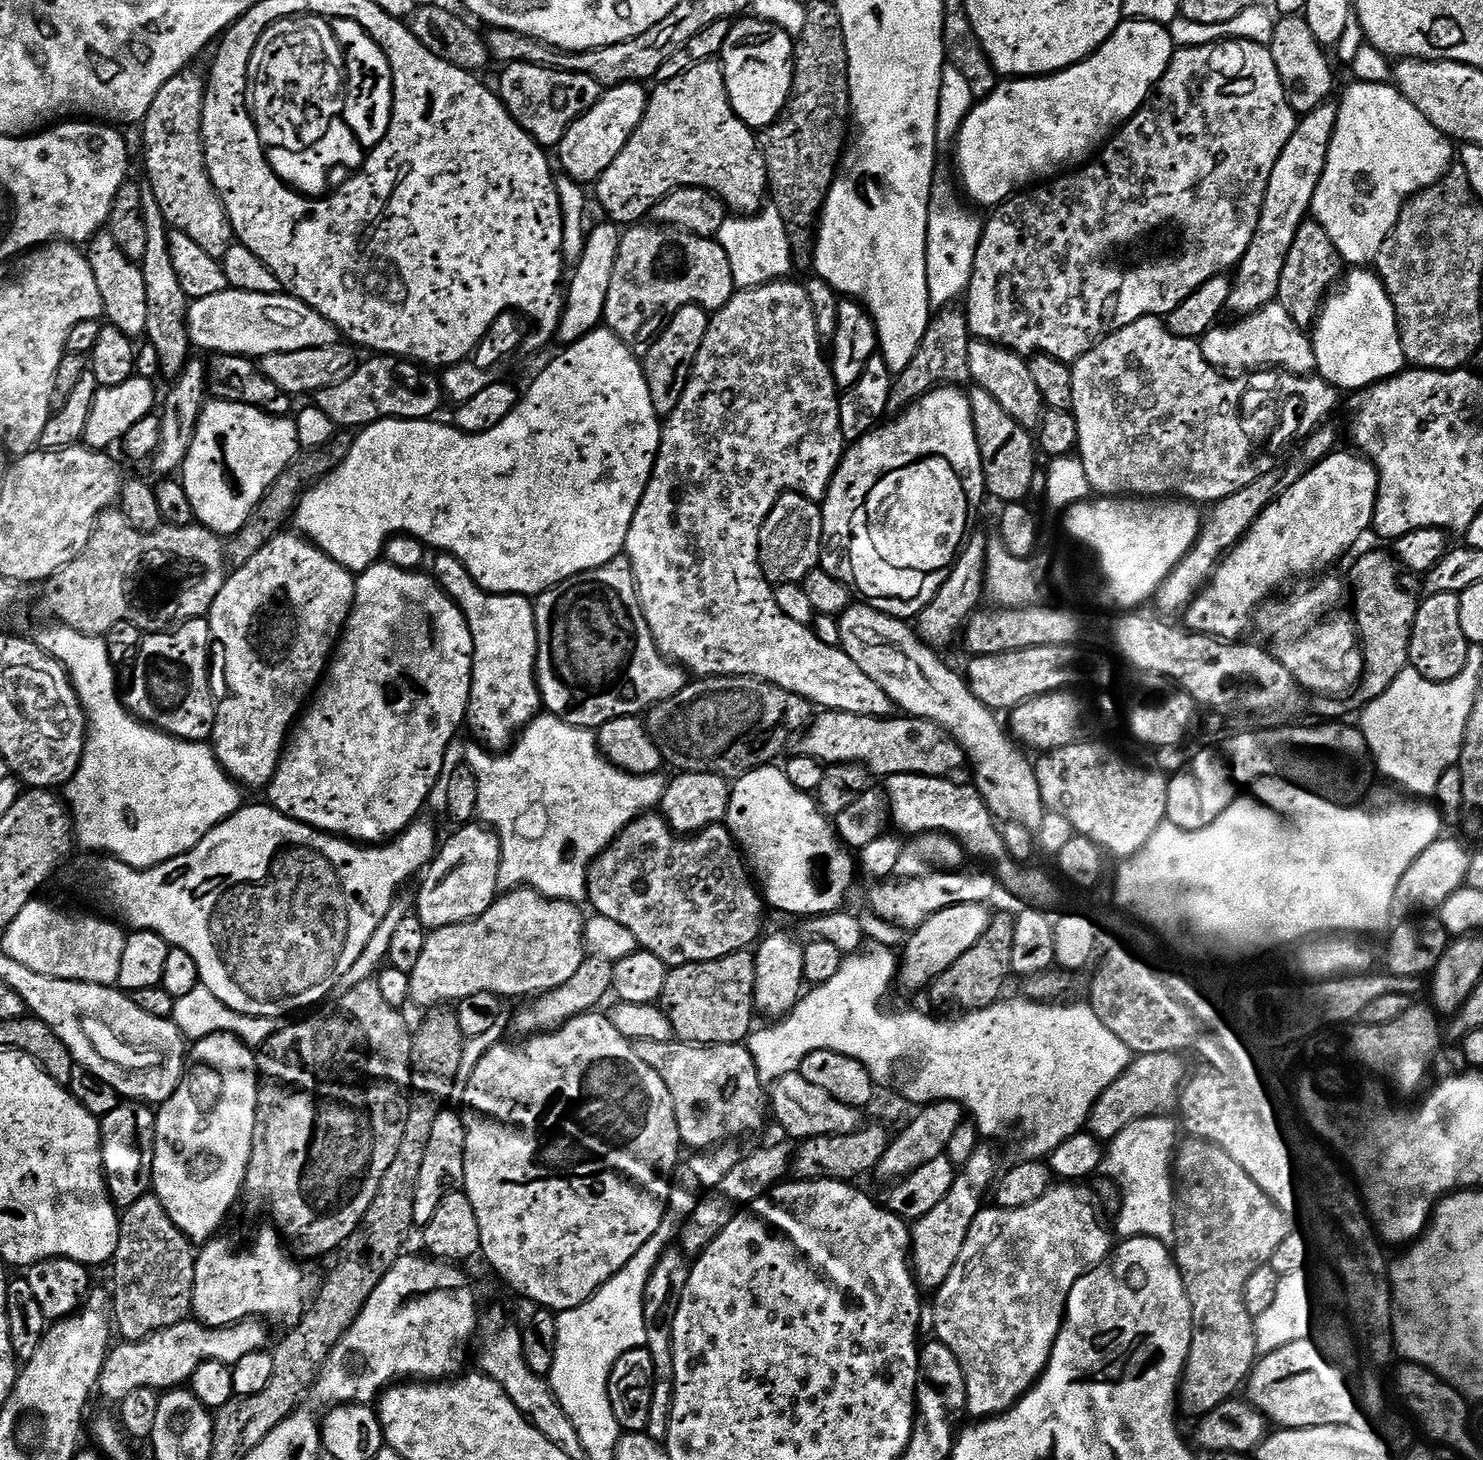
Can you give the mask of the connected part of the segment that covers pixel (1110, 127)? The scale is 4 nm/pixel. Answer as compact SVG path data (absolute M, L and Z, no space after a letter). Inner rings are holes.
M1128 18L1116 27L1114 34L1107 42L1101 44L1097 52L1093 52L1092 55L1074 66L1064 68L1061 72L1054 72L1051 76L1008 78L1003 82L997 83L996 89L991 92L988 97L973 103L971 110L968 111L968 117L962 122L960 132L956 135L954 141L954 149L956 148L956 172L960 175L958 184L962 189L963 195L967 197L973 205L981 204L982 207L988 208L987 210L992 210L995 209L996 205L1003 204L1008 197L1015 196L1017 192L1027 189L1029 186L1036 186L1041 182L1047 182L1053 179L1057 174L1063 173L1069 166L1083 165L1089 157L1099 153L1100 149L1104 147L1106 141L1109 139L1110 134L1123 128L1125 122L1129 120L1134 113L1144 107L1145 102L1148 101L1149 96L1152 95L1152 89L1156 87L1156 84L1162 78L1162 74L1166 74L1168 64L1172 61L1173 51L1174 45L1171 40L1171 34L1165 25L1155 24L1149 20L1133 20Z

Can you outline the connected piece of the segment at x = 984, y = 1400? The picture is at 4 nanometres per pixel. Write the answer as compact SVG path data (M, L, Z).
M1072 1182L1057 1183L1055 1186L1049 1188L1048 1192L1042 1198L1038 1198L1038 1202L1034 1202L1030 1206L1022 1206L1021 1208L998 1208L995 1206L985 1206L981 1208L978 1218L974 1218L974 1222L970 1226L970 1234L966 1234L966 1246L962 1246L962 1254L958 1254L958 1262L954 1262L954 1270L950 1270L950 1278L946 1278L946 1282L935 1293L936 1304L941 1308L942 1311L944 1311L944 1324L937 1326L936 1332L938 1335L940 1335L937 1337L939 1337L947 1348L957 1352L956 1357L958 1358L958 1362L962 1366L965 1378L968 1379L966 1382L966 1398L968 1399L968 1403L966 1405L967 1415L972 1415L972 1418L991 1418L998 1416L1000 1413L1006 1412L1009 1408L1016 1405L1016 1401L1019 1400L1020 1397L1023 1396L1024 1393L1027 1392L1028 1389L1040 1379L1040 1375L1044 1373L1044 1368L1047 1366L1049 1358L1052 1357L1052 1348L1056 1345L1056 1339L1060 1333L1060 1327L1064 1324L1064 1314L1068 1310L1068 1299L1070 1298L1070 1290L1074 1286L1074 1282L1078 1282L1078 1278L1085 1276L1085 1274L1089 1272L1091 1268L1097 1268L1099 1264L1103 1264L1114 1251L1114 1243L1112 1244L1112 1240L1114 1241L1114 1236L1109 1229L1108 1232L1106 1229L1104 1229L1104 1224L1102 1221L1100 1221L1100 1216L1098 1213L1096 1213L1095 1206L1092 1205L1091 1194L1084 1189L1084 1186L1077 1186Z

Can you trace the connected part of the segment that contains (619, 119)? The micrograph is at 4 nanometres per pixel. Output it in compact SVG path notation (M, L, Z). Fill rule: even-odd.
M643 83L623 84L607 89L589 112L578 117L560 139L558 153L563 175L581 186L591 185L600 179L610 162L622 154L622 146L638 130L648 105L649 89ZM589 183L589 184L588 184Z

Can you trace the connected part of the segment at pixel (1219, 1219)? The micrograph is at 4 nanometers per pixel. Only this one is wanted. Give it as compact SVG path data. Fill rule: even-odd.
M1188 1138L1177 1147L1174 1157L1174 1203L1176 1229L1174 1230L1174 1259L1184 1279L1184 1289L1192 1307L1192 1345L1188 1355L1186 1374L1180 1379L1178 1408L1193 1418L1214 1411L1222 1402L1233 1399L1236 1392L1252 1374L1256 1365L1256 1322L1246 1310L1244 1287L1246 1278L1256 1268L1267 1265L1270 1254L1292 1231L1289 1213L1278 1210L1274 1202L1238 1166L1228 1154L1204 1140Z

